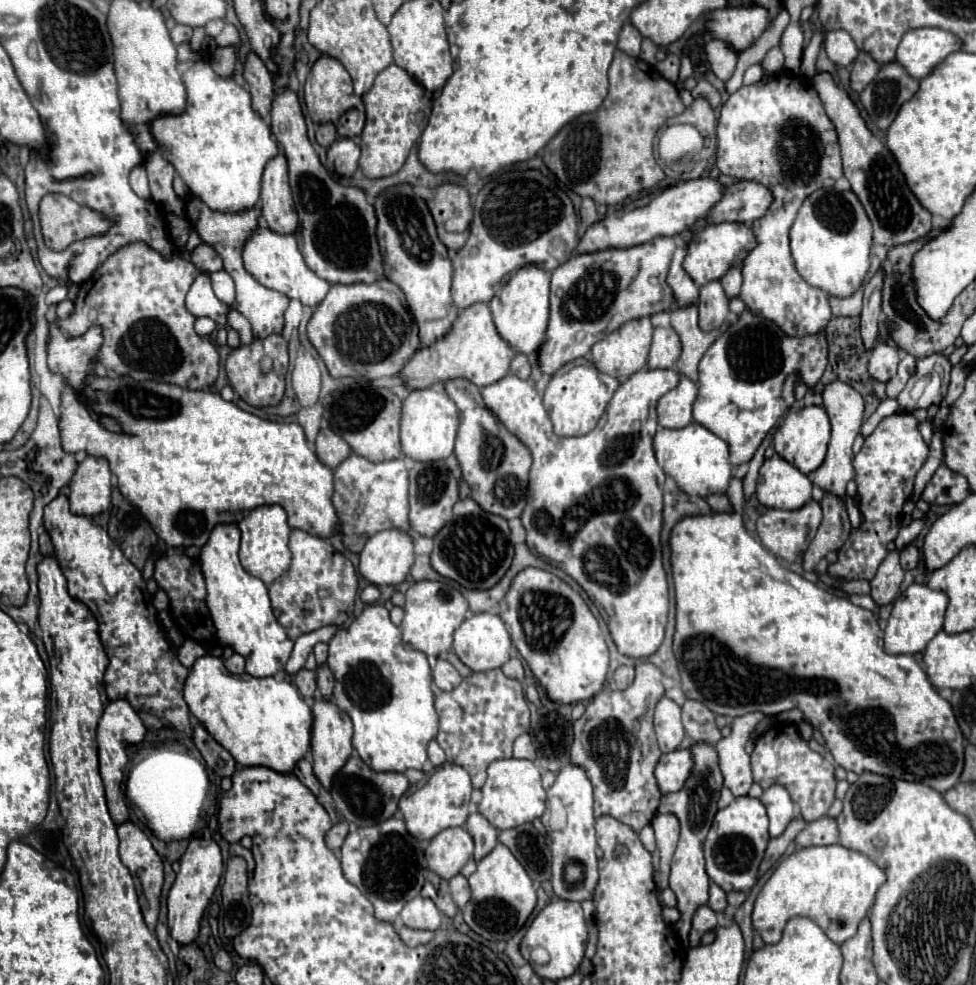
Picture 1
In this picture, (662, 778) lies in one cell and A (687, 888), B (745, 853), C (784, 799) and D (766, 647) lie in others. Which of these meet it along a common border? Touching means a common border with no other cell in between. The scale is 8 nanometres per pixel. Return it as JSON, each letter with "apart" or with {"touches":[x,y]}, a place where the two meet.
{"A":{"touches":[689,773]},"B":"apart","C":"apart","D":"apart"}

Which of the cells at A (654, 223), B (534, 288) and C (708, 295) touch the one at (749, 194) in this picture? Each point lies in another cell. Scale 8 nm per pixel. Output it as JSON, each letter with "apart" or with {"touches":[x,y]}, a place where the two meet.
{"A":{"touches":[715,203]},"B":"apart","C":"apart"}

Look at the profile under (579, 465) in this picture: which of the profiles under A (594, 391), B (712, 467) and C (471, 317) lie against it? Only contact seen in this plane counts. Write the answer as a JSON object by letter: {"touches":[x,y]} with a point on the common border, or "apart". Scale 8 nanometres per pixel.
{"A":{"touches":[594,426]},"B":{"touches":[655,455]},"C":{"touches":[499,379]}}

